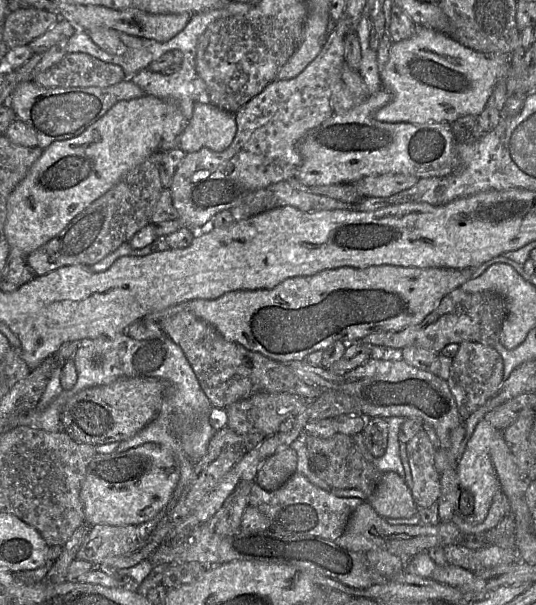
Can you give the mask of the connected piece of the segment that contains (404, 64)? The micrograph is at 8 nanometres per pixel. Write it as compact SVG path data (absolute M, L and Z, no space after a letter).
M415 25L414 34L405 40L392 43L388 61L380 73L383 89L393 95L392 101L379 109L374 118L386 123L427 124L453 122L466 115L478 116L486 106L496 83L505 80L510 70L509 56L483 54L466 48L443 32Z

